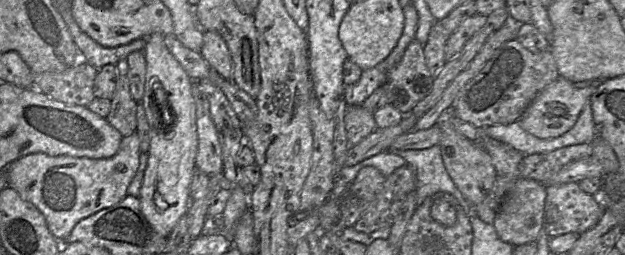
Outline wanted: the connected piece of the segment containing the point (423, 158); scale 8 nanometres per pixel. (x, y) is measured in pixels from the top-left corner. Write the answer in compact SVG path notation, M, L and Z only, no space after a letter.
M439 145L423 150L385 150L384 152L404 158L406 165L414 172L416 207L422 204L428 196L437 192L446 192L458 200L465 212L472 214L471 204L464 198L446 171Z

